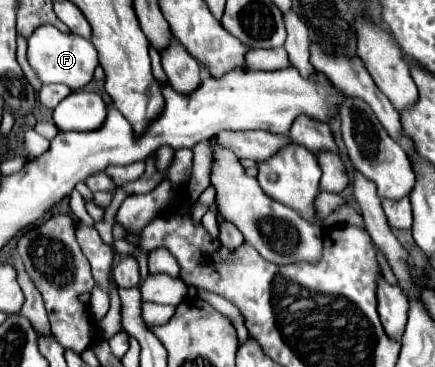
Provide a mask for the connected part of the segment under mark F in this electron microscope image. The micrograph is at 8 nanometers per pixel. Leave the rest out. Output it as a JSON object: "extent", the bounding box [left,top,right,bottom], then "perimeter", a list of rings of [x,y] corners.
{"extent":[27,25,99,91],"perimeter":[[[43,25],[35,29],[35,33],[29,37],[27,61],[41,83],[65,83],[73,91],[85,87],[93,79],[93,71],[99,65],[97,51],[87,39],[73,33],[65,35],[57,27],[51,27],[51,25]]]}

